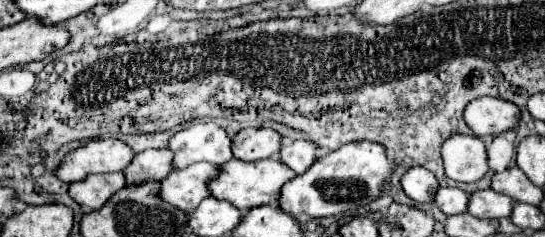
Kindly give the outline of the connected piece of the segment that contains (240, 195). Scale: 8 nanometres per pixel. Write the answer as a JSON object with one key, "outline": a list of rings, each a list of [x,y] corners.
{"outline":[[[231,159],[219,167],[219,173],[211,177],[211,181],[207,181],[207,187],[215,199],[229,201],[239,211],[247,211],[259,205],[275,205],[279,197],[279,189],[291,177],[295,177],[295,173],[277,159],[263,159],[263,161],[253,161],[253,163]]]}

